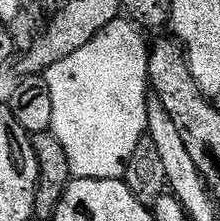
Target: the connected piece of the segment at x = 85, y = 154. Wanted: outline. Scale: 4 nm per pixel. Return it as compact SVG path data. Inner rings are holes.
M130 20L114 21L109 23L109 27L105 27L105 31L101 31L93 40L85 43L85 47L81 47L81 51L73 51L73 55L61 59L61 63L53 63L53 67L47 69L45 76L49 83L49 95L53 98L53 123L50 132L54 133L57 143L61 143L61 147L65 147L65 155L69 155L72 178L120 180L126 174L128 159L133 155L133 151L137 151L137 143L147 133L147 99L149 96L147 58L149 56L149 45L148 42L143 42L142 35L144 36L140 26Z

